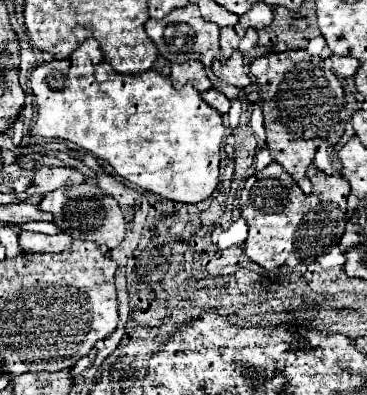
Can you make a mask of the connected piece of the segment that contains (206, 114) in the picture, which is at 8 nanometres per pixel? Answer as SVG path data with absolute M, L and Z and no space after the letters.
M86 39L68 59L36 67L30 75L30 89L38 107L32 127L34 135L72 141L80 149L108 161L126 181L170 201L198 203L210 197L216 189L224 139L222 115L214 107L208 107L194 87L174 89L170 79L154 69L140 75L120 75L104 61L96 39Z

